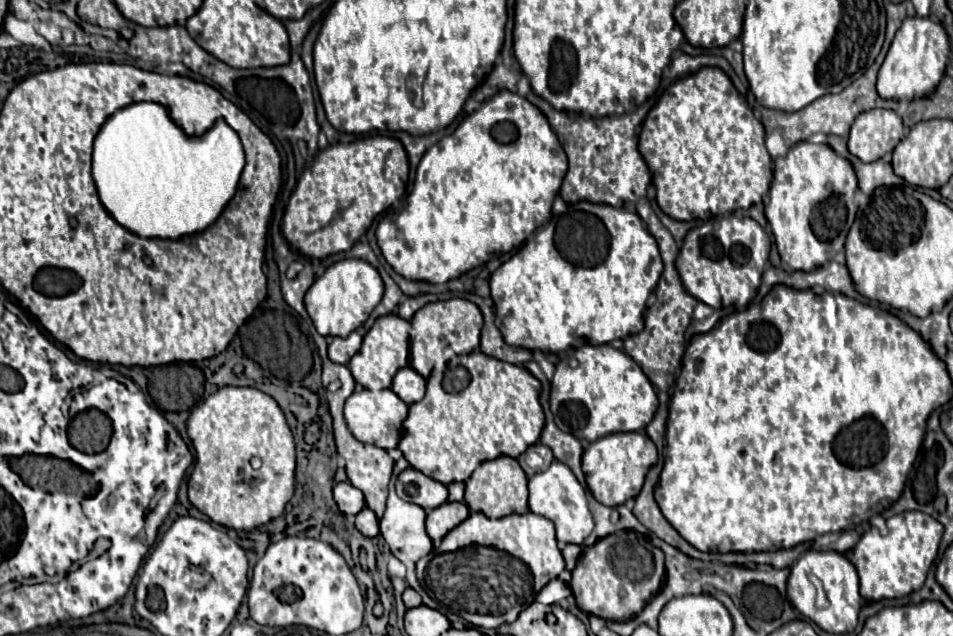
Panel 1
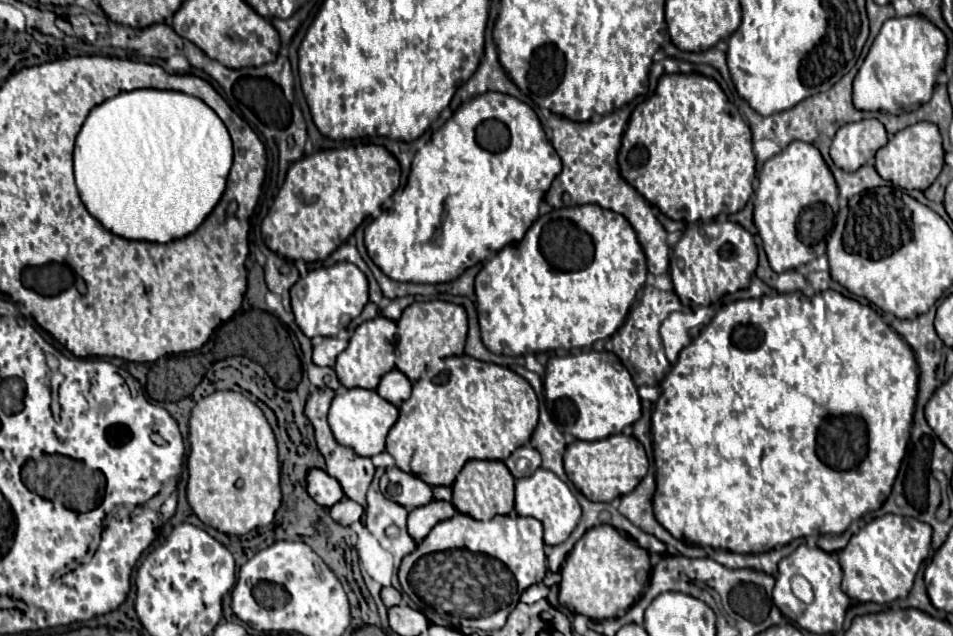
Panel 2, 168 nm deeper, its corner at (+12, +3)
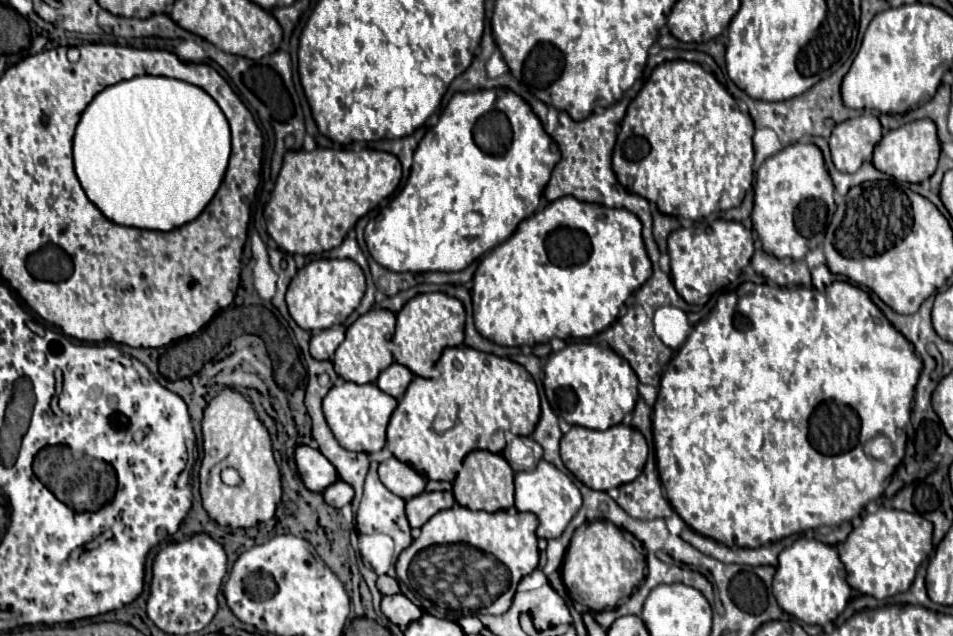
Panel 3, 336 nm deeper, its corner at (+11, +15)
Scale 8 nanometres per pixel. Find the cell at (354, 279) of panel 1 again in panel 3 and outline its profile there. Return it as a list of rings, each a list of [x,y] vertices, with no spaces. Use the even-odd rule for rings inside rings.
[[[318,258],[306,264],[302,270],[298,270],[296,278],[290,282],[286,292],[286,304],[290,310],[290,316],[294,322],[312,332],[312,330],[326,330],[338,324],[344,324],[344,320],[356,310],[364,296],[366,280],[362,268],[354,260],[330,260],[330,258]]]

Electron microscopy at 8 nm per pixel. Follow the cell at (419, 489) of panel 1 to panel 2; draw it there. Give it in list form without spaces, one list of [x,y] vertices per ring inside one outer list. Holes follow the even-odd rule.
[[[393,466],[391,470],[385,472],[385,476],[381,480],[381,490],[389,500],[405,506],[407,510],[425,506],[433,500],[429,484],[419,480],[419,476],[415,476],[415,474],[407,474],[407,472],[399,470],[397,466]]]

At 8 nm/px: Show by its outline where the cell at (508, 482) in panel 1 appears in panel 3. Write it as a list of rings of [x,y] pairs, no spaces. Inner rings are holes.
[[[476,450],[464,458],[462,470],[454,480],[452,492],[456,502],[470,510],[484,510],[484,512],[510,510],[514,506],[514,472],[510,464],[504,460],[504,456],[492,454],[488,450]]]

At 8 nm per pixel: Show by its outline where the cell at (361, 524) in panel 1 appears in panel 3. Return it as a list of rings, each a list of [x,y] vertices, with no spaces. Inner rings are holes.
[[[336,480],[336,482],[330,484],[322,494],[324,494],[326,504],[330,504],[330,506],[334,506],[334,508],[342,508],[344,504],[350,504],[350,502],[352,502],[354,490],[352,490],[350,484],[344,484],[344,480]]]

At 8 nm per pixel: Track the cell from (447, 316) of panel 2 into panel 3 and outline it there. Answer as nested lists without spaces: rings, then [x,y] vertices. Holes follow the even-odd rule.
[[[432,292],[432,294],[418,294],[412,300],[408,300],[408,304],[404,304],[404,308],[396,314],[398,322],[396,322],[394,336],[391,341],[390,350],[395,358],[395,362],[406,366],[412,374],[422,376],[422,378],[430,378],[432,374],[432,366],[438,362],[440,354],[444,348],[450,346],[465,346],[464,333],[465,333],[465,309],[462,302],[458,298],[452,298],[444,292]]]

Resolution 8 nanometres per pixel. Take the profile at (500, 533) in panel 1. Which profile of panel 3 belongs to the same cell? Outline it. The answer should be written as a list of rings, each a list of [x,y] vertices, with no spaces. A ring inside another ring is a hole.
[[[454,504],[452,508],[434,514],[422,526],[420,536],[400,554],[400,558],[396,562],[397,578],[406,585],[410,584],[408,569],[412,558],[422,548],[428,548],[434,544],[458,544],[458,542],[470,544],[482,552],[496,556],[510,570],[510,588],[504,594],[500,594],[488,608],[484,608],[484,614],[504,614],[512,604],[512,596],[514,596],[518,580],[522,576],[530,574],[532,570],[536,570],[536,566],[538,566],[538,546],[536,546],[538,538],[534,534],[536,528],[538,528],[538,520],[530,512],[518,512],[516,508],[512,508],[512,510],[498,510],[494,514],[488,514],[488,512],[472,512],[464,506]]]

